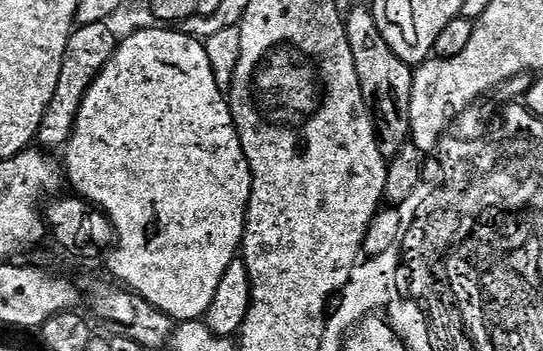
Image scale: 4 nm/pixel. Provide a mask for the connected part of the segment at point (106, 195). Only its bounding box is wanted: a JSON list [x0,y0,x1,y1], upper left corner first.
[64,25,252,321]

